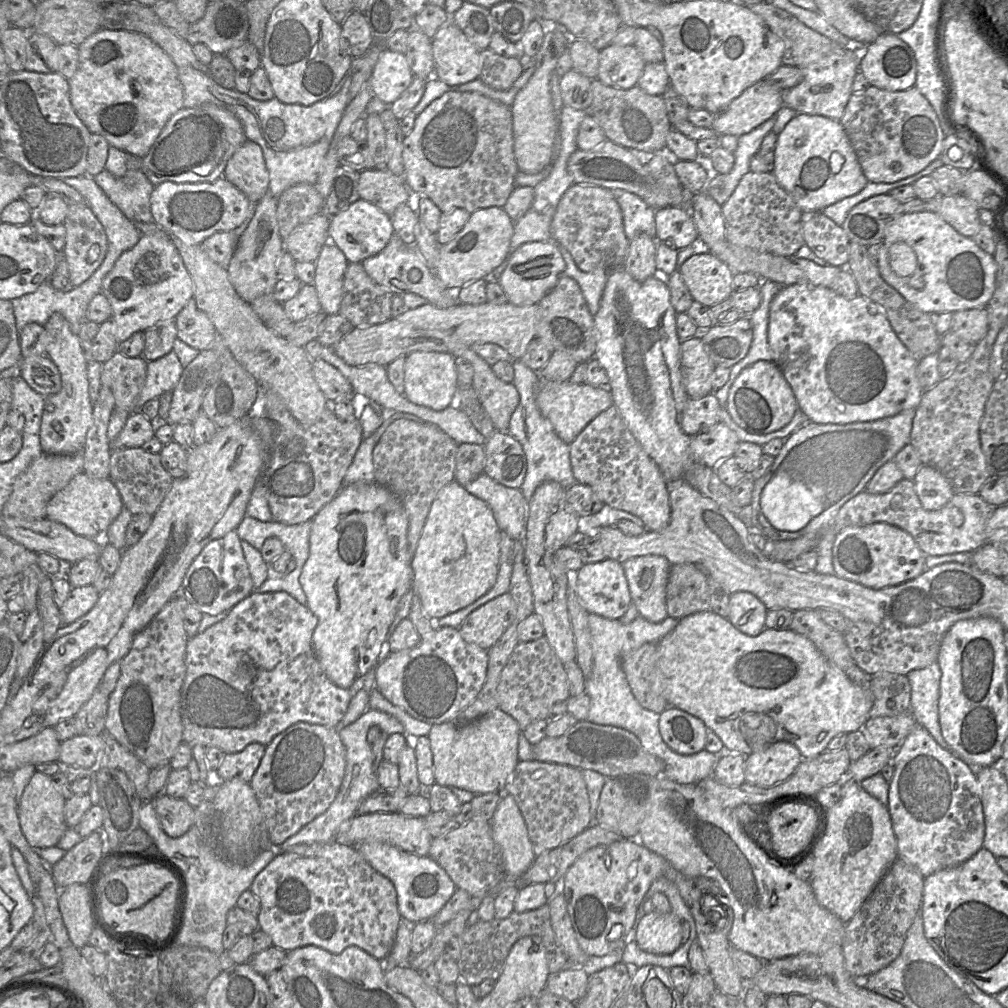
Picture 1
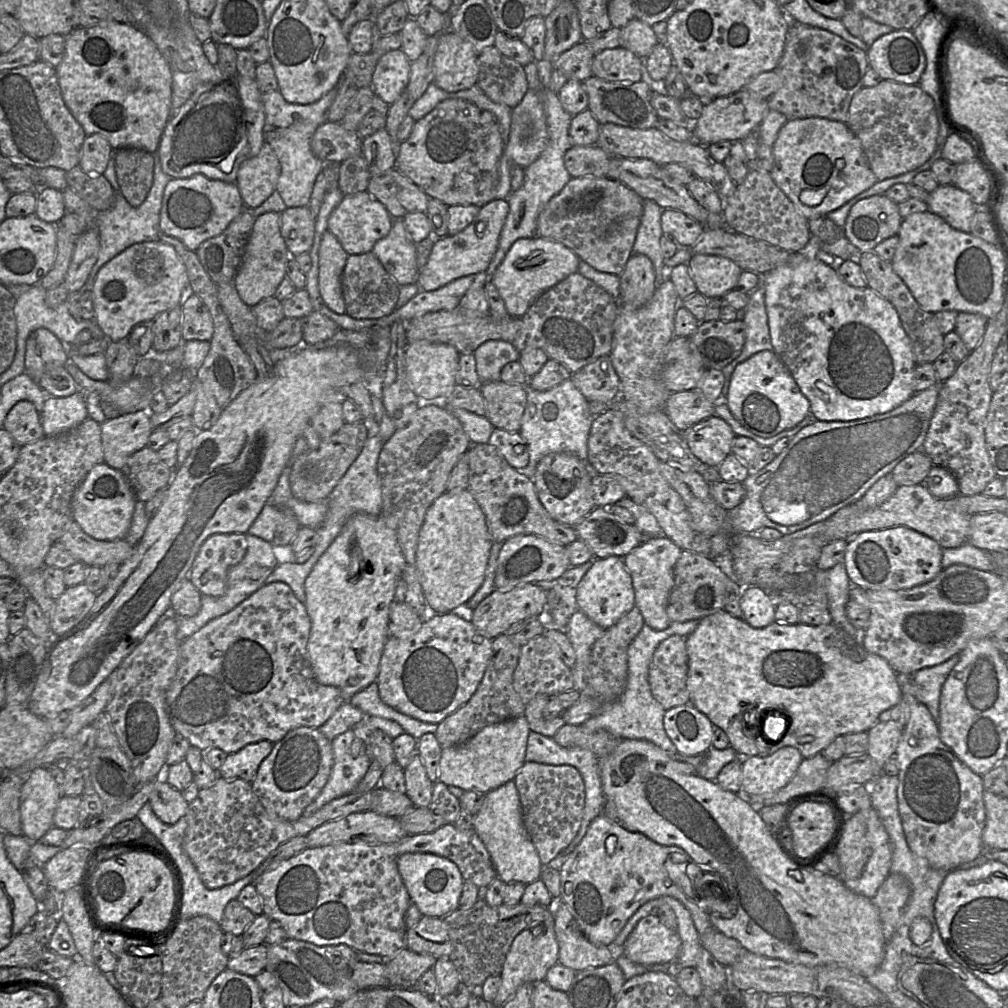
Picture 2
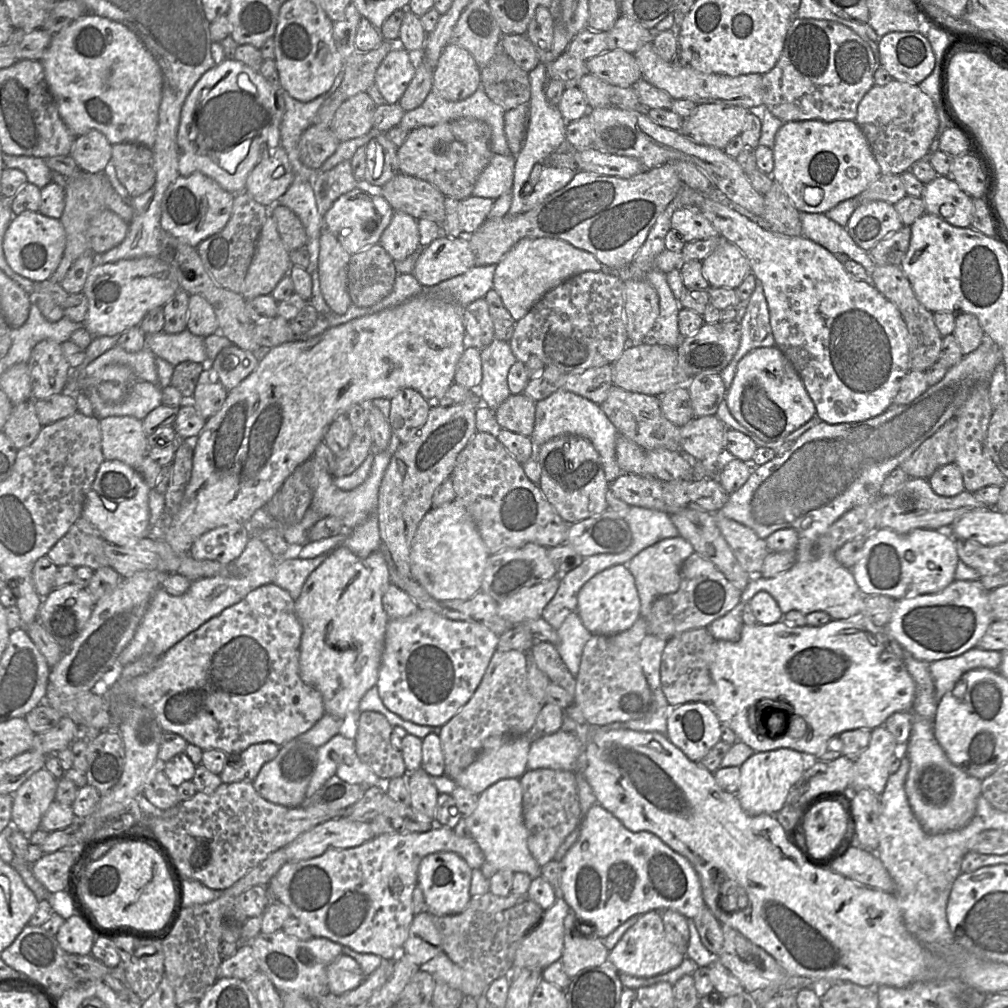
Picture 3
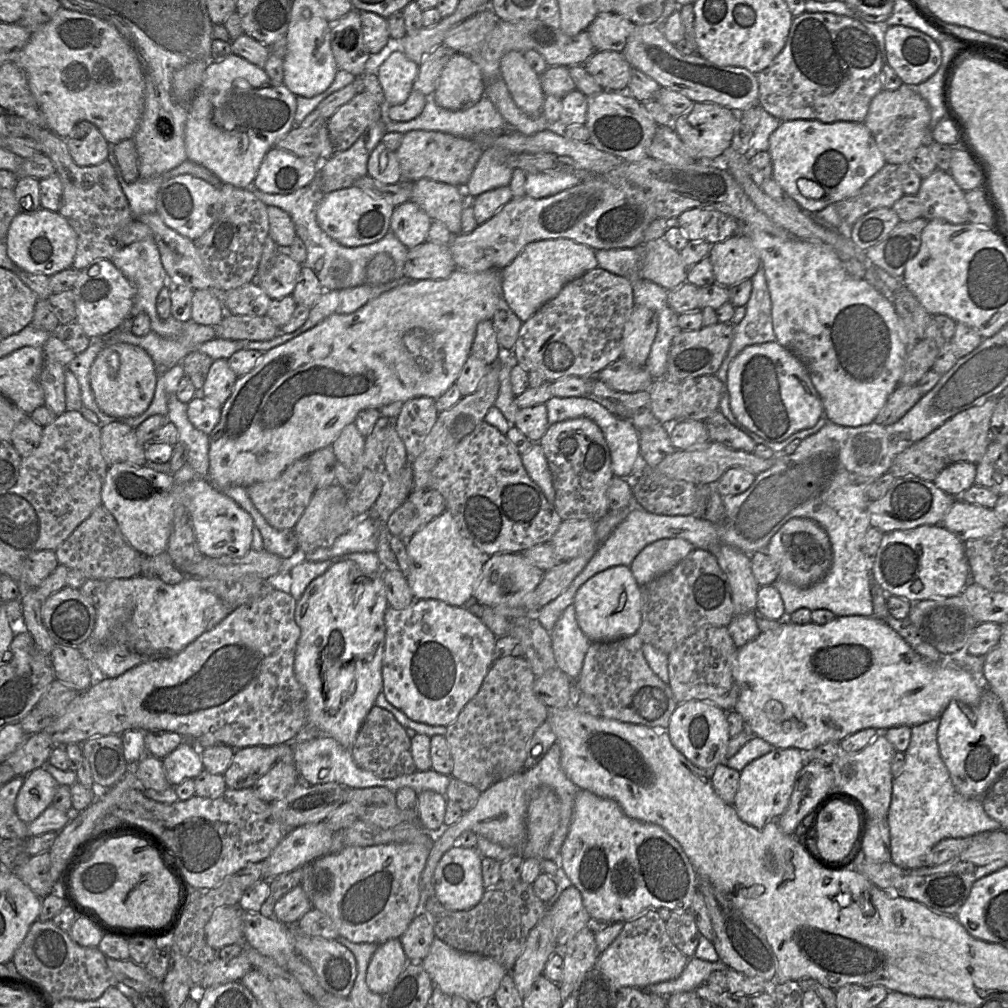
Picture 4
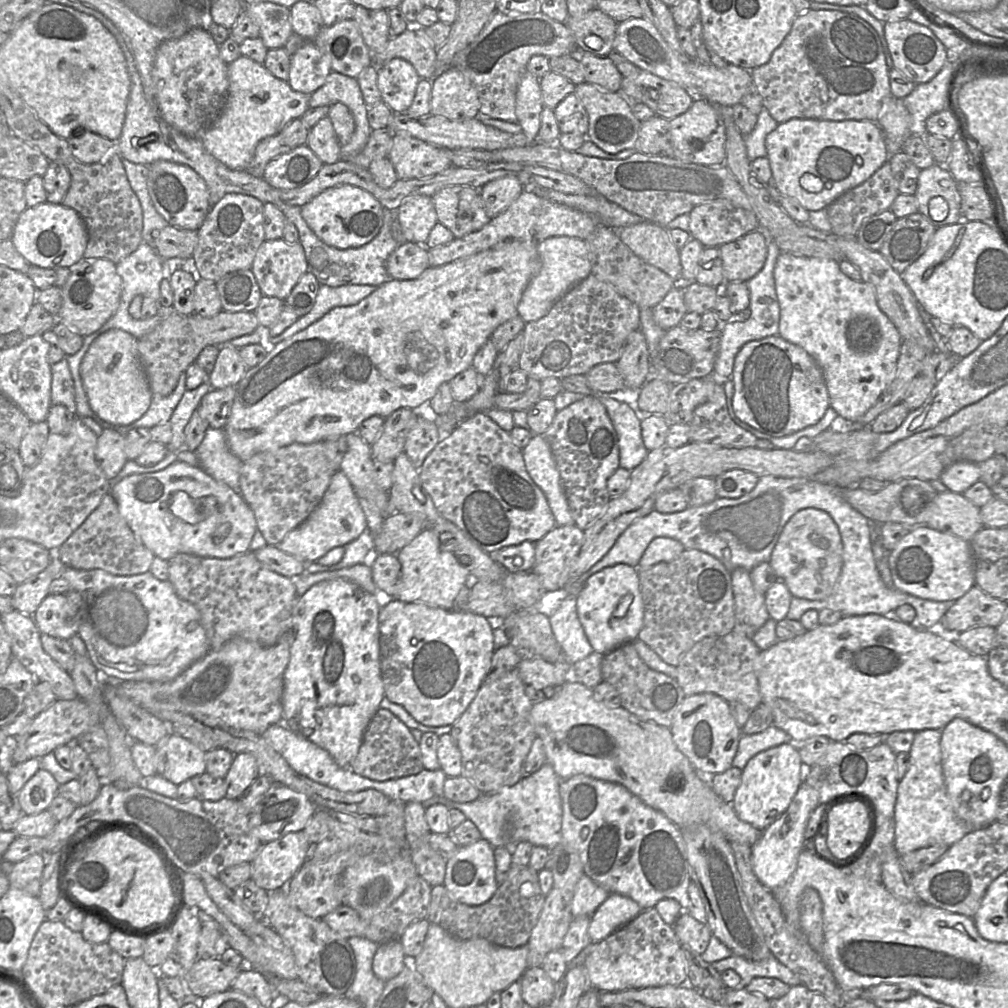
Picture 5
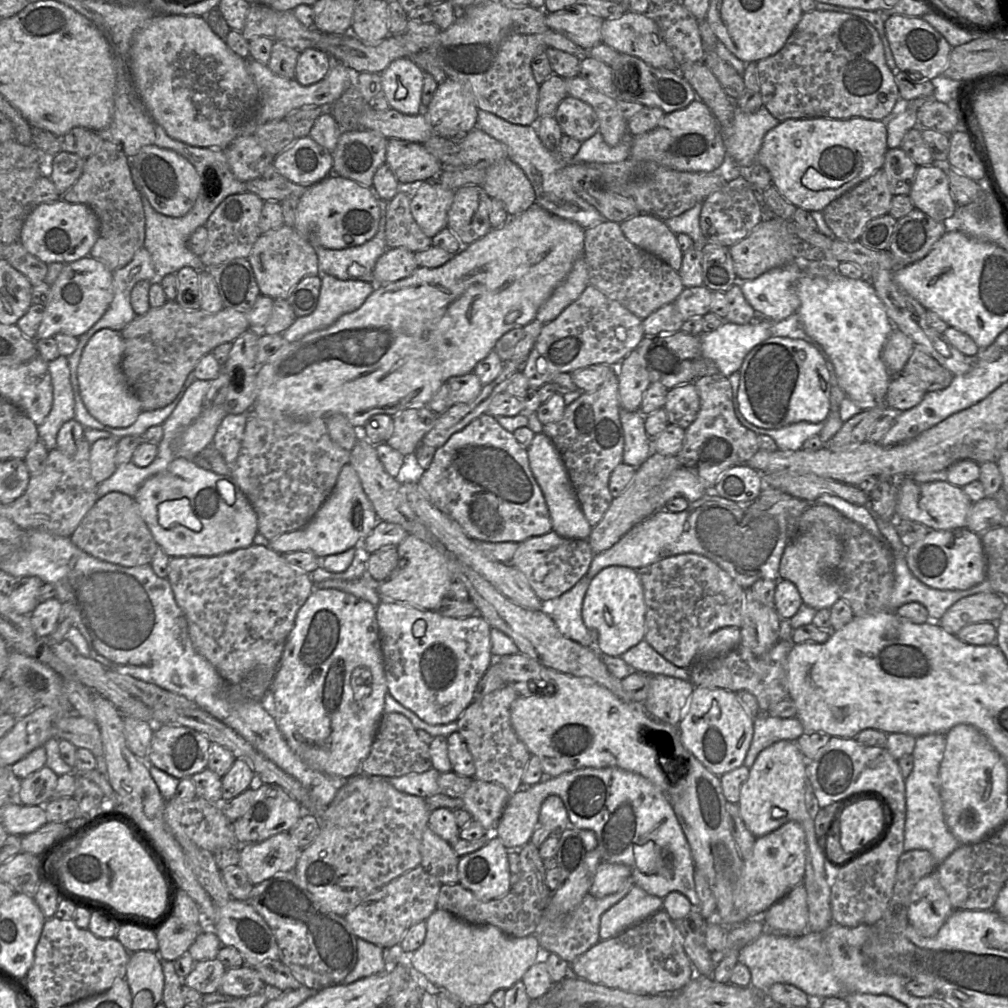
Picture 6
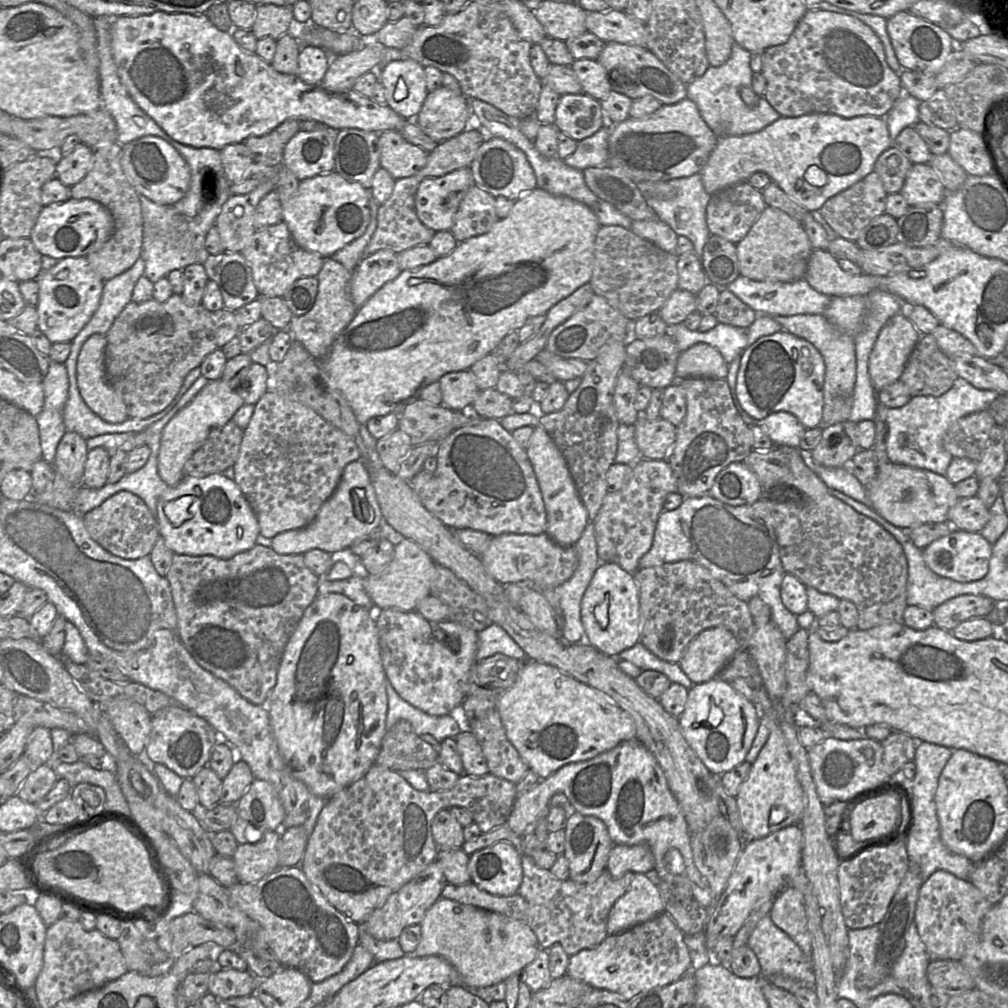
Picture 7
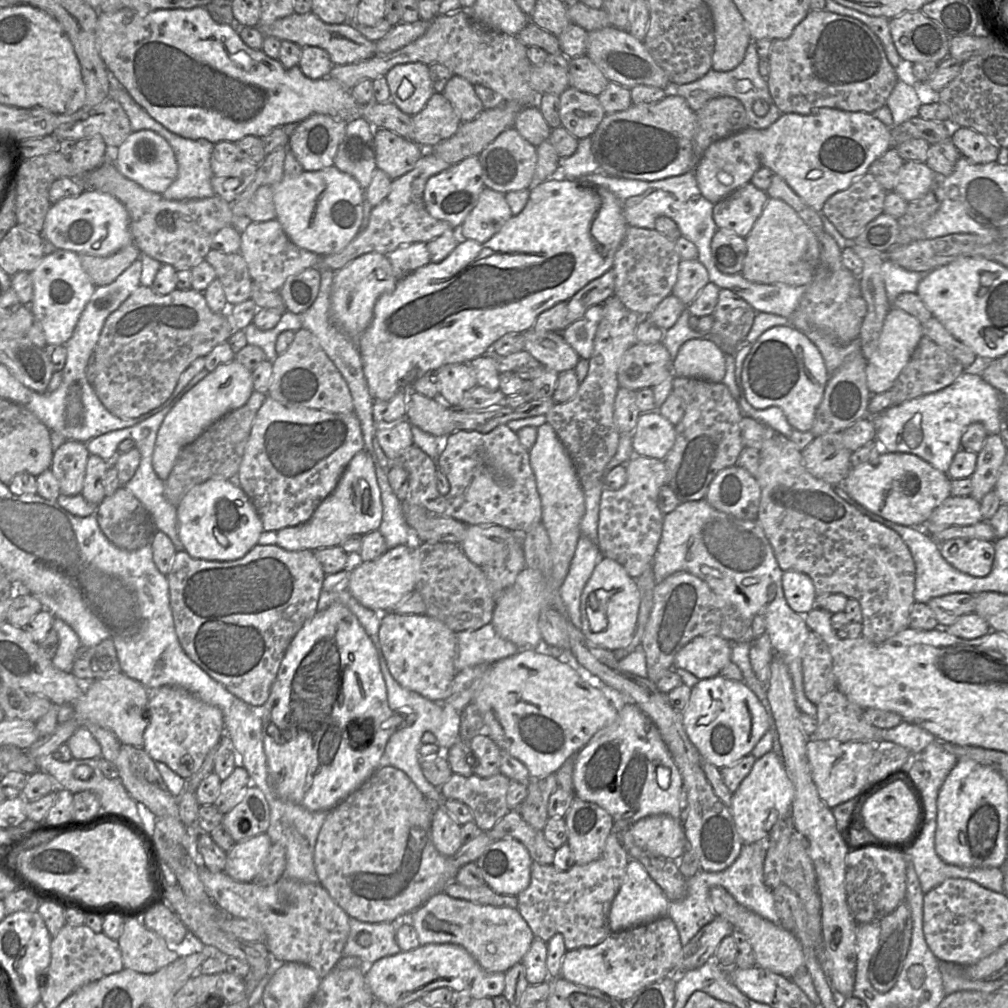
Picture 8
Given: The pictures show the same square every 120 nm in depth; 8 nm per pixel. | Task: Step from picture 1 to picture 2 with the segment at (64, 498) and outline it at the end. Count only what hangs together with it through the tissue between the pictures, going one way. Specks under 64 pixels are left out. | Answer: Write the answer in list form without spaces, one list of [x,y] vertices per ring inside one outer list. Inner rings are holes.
[[[106,463],[95,465],[75,490],[71,510],[82,530],[97,540],[125,540],[130,529],[137,499],[121,470]]]

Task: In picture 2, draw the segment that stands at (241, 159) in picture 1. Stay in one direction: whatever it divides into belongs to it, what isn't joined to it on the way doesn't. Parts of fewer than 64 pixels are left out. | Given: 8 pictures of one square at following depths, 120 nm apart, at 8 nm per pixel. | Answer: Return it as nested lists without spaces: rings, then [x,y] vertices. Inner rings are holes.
[[[267,144],[256,156],[244,161],[235,181],[244,205],[254,209],[265,202],[276,191],[280,172],[280,162]]]

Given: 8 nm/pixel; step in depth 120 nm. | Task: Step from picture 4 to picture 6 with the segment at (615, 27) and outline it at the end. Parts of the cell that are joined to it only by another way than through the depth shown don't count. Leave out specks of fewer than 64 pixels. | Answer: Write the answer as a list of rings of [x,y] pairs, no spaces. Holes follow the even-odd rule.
[[[582,3],[554,13],[546,13],[547,27],[566,36],[583,51],[603,43],[603,21]]]

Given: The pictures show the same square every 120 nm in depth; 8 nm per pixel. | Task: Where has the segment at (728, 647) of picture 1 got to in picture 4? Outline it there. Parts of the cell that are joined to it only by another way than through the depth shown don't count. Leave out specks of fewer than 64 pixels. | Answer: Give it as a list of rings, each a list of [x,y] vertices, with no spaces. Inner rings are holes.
[[[858,615],[836,617],[824,625],[813,622],[800,625],[790,622],[788,619],[782,620],[775,629],[761,632],[757,638],[738,649],[732,673],[739,688],[739,697],[733,710],[743,717],[745,725],[751,728],[754,735],[767,741],[774,748],[797,748],[807,752],[828,742],[840,743],[849,735],[866,728],[874,728],[878,734],[885,735],[885,731],[891,727],[902,725],[913,727],[940,718],[951,700],[960,700],[966,705],[974,707],[986,688],[981,676],[974,676],[959,668],[952,662],[952,658],[942,657],[940,662],[931,663],[915,652],[895,630],[883,621],[872,616]]]

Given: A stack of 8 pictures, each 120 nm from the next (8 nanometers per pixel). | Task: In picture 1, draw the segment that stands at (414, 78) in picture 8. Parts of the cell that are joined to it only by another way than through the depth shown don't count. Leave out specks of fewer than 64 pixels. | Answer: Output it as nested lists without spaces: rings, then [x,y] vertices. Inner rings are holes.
[[[383,47],[370,77],[372,96],[390,106],[410,86],[413,77],[405,55]]]

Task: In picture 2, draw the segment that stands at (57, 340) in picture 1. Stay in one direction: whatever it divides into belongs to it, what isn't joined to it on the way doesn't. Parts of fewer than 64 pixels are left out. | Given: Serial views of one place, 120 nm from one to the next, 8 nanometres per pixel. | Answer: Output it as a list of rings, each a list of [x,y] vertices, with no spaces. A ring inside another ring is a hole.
[[[78,391],[66,397],[52,396],[45,401],[40,417],[46,436],[63,434],[88,417],[86,401]]]

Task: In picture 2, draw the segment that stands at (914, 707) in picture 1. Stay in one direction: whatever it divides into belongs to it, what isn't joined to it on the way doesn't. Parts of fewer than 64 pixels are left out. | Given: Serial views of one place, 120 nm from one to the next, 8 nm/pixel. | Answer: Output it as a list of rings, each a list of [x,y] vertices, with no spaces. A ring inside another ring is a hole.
[[[954,655],[943,663],[922,668],[912,675],[916,688],[916,698],[928,708],[937,725],[940,716],[939,705],[942,685],[958,660],[959,656]]]

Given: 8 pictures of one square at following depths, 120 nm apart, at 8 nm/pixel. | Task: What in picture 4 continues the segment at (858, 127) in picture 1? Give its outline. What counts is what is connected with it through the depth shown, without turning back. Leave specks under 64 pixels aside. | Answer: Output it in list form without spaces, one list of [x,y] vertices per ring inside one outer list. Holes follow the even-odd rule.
[[[903,83],[896,90],[881,90],[869,104],[863,123],[869,129],[886,163],[909,163],[916,150],[926,141],[931,119],[930,109],[914,87]]]

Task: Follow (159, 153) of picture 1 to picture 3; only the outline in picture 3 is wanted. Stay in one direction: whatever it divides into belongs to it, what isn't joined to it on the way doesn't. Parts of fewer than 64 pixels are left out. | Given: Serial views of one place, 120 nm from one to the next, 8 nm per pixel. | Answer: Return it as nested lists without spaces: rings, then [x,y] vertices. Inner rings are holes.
[[[224,59],[220,64],[214,65],[196,82],[181,110],[177,134],[179,175],[189,176],[194,172],[201,172],[230,193],[245,192],[250,172],[269,151],[281,147],[280,125],[284,111],[283,90],[271,85],[259,71],[236,59]],[[242,73],[248,76],[252,88],[243,89],[239,86],[238,78]]]

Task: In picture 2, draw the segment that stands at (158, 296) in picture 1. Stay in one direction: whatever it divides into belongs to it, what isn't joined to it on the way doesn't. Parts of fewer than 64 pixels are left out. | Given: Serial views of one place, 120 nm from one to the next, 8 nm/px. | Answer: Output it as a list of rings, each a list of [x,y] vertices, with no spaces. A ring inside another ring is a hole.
[[[162,241],[136,243],[101,267],[92,288],[95,320],[113,341],[127,338],[139,323],[182,305],[189,292],[187,270],[176,251]]]

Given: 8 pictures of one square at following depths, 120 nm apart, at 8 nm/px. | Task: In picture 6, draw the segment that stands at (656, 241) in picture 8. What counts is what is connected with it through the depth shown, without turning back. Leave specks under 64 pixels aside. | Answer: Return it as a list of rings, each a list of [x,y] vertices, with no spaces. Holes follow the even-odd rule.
[[[603,221],[584,230],[583,257],[589,271],[589,284],[642,320],[660,307],[675,302],[685,288],[678,271],[631,243],[617,222]]]

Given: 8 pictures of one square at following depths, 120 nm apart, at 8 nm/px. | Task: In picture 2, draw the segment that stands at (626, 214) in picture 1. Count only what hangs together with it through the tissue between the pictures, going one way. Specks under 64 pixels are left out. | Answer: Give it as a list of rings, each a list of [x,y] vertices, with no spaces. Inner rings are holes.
[[[643,199],[643,214],[632,248],[633,254],[643,254],[651,260],[656,275],[656,287],[659,283],[668,279],[660,249],[660,238],[664,234],[661,228],[663,210],[654,201]]]

